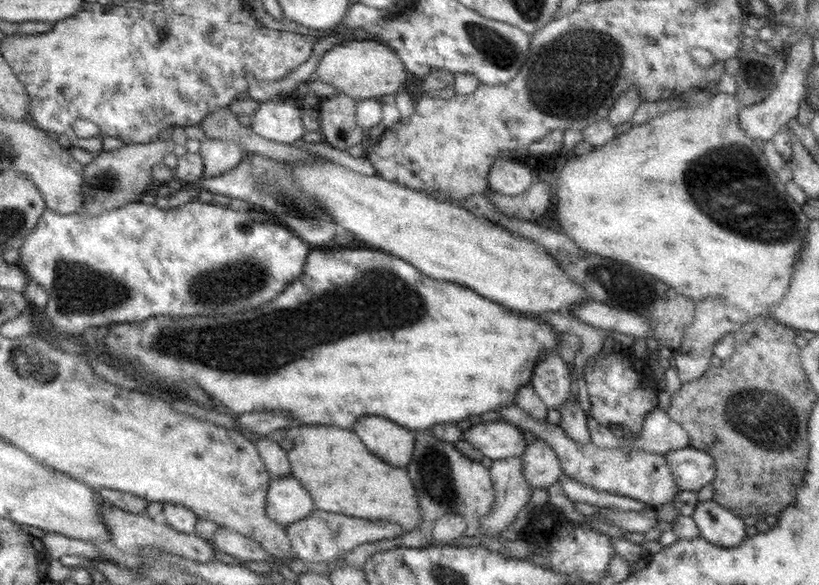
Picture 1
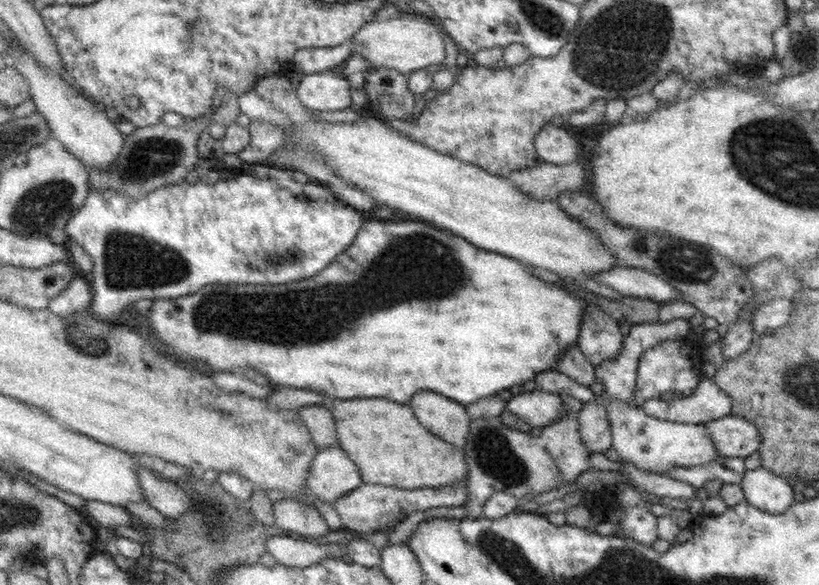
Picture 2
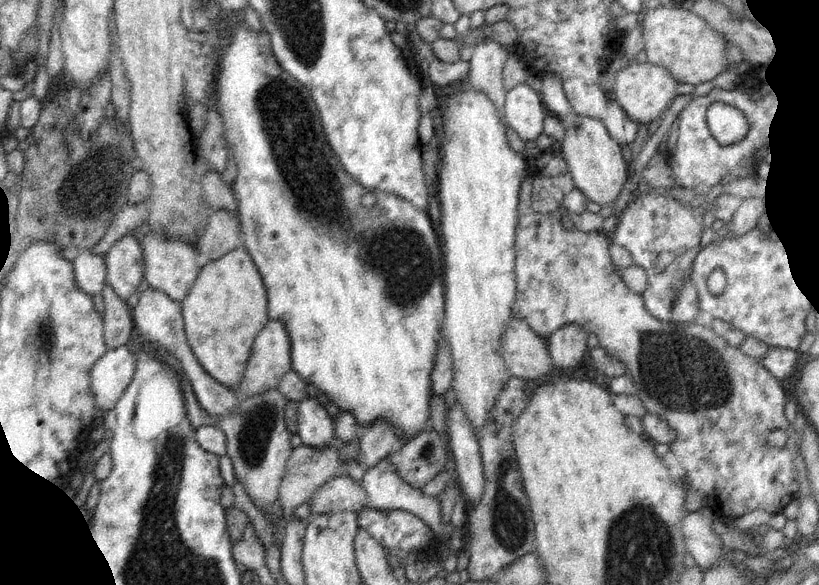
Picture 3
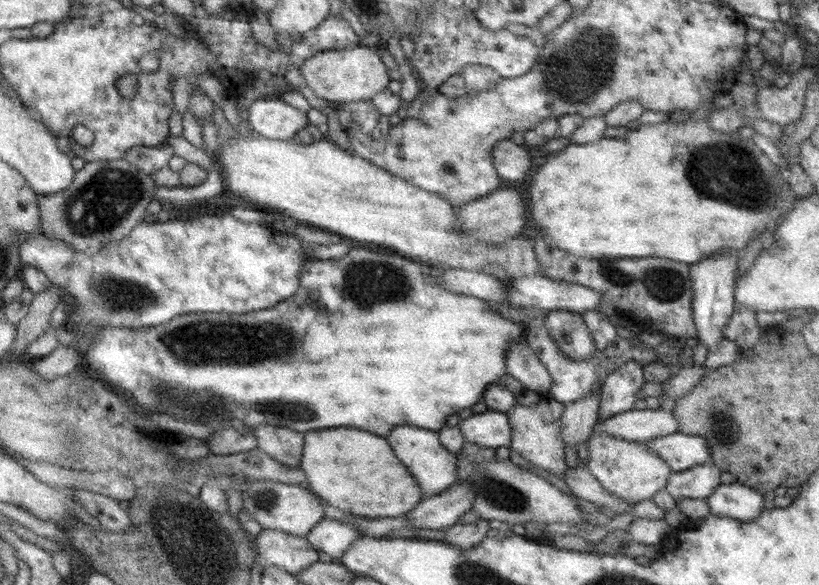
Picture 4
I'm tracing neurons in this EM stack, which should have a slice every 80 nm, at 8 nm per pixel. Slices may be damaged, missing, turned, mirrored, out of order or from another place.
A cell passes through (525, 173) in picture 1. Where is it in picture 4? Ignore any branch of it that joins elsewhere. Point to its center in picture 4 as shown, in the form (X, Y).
(512, 163)

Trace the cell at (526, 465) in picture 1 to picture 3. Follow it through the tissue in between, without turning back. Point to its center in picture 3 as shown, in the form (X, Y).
(341, 493)

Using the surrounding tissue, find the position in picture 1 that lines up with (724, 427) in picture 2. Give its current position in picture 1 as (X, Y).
(672, 457)

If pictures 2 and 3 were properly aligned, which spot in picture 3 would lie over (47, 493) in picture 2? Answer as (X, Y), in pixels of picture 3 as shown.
(48, 19)

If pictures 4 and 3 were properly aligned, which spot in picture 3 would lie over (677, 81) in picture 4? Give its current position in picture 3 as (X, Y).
(704, 465)

